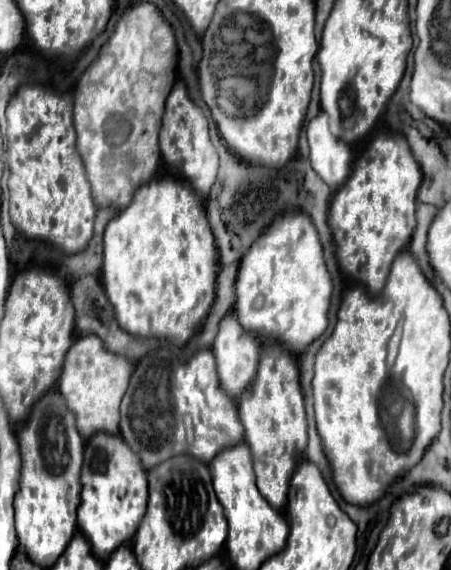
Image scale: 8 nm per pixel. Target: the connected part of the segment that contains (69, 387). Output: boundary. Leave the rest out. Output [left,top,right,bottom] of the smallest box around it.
[58,334,134,438]

